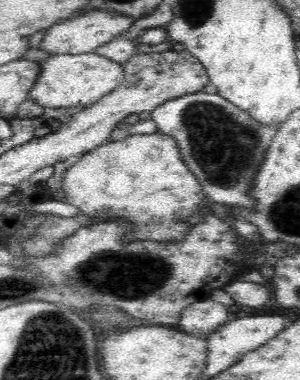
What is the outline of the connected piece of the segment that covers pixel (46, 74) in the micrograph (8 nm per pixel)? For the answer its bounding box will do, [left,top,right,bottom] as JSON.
[27,52,124,108]

